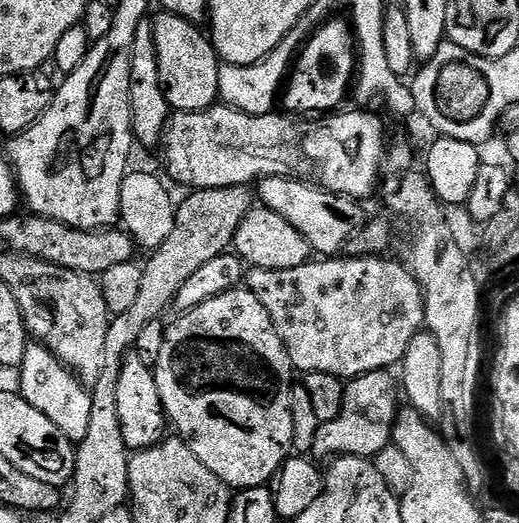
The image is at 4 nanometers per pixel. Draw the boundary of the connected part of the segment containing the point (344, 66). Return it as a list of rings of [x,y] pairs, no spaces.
[[[333,17],[317,27],[304,40],[304,44],[292,64],[291,74],[283,87],[286,112],[297,117],[313,117],[316,116],[313,115],[316,111],[333,113],[342,106],[340,103],[348,97],[349,87],[351,91],[355,83],[359,55],[352,42],[350,42],[351,44],[341,43],[341,38],[347,33],[349,35],[351,31],[350,24],[345,19],[344,21]]]

